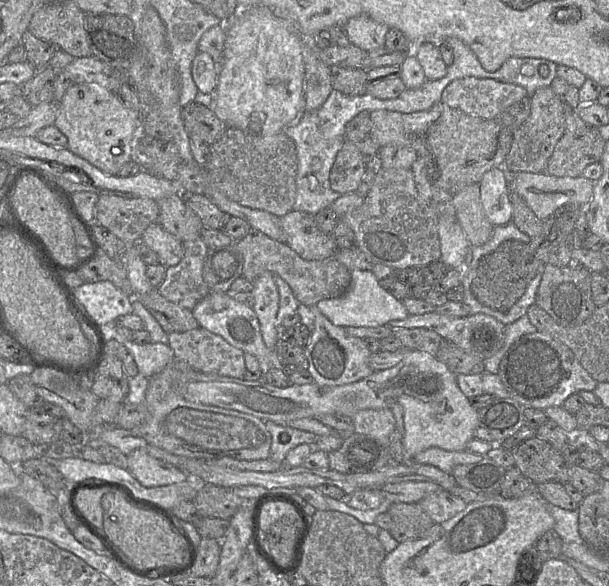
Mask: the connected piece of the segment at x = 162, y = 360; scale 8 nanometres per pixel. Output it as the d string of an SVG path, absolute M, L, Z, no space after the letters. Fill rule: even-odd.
M123 337L115 338L132 354L138 374L148 379L160 373L174 360L174 352L168 344L150 342L139 345Z

